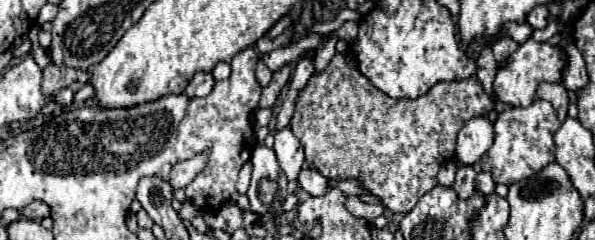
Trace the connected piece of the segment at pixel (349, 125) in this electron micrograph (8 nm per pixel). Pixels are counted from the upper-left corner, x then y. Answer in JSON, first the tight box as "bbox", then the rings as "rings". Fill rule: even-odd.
{"bbox":[291,55,495,213],"rings":[[[335,55],[321,75],[313,75],[297,99],[297,109],[291,119],[291,131],[305,147],[305,159],[325,177],[343,179],[359,177],[381,203],[393,213],[409,213],[423,193],[437,185],[437,171],[443,161],[453,159],[457,133],[473,117],[483,117],[495,107],[479,79],[467,77],[459,81],[439,81],[417,99],[391,99],[379,91],[365,75],[349,67],[345,55]]]}

